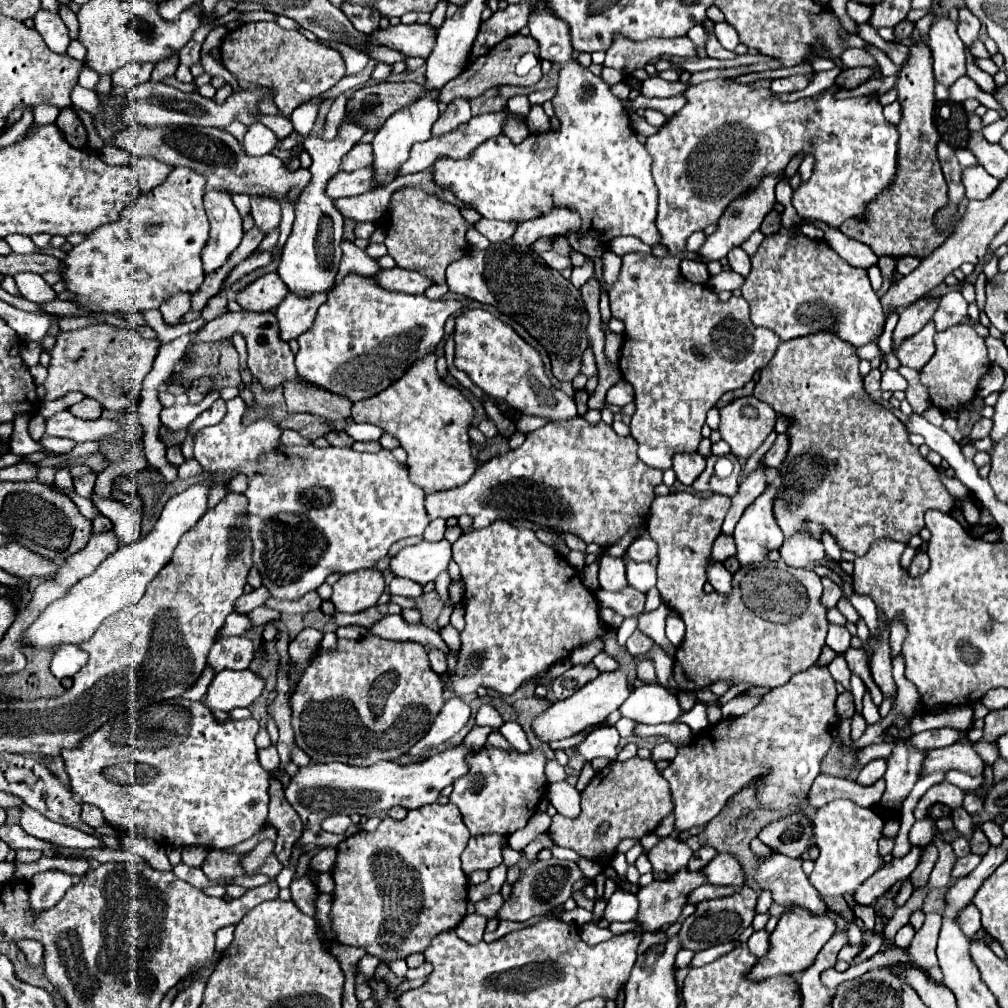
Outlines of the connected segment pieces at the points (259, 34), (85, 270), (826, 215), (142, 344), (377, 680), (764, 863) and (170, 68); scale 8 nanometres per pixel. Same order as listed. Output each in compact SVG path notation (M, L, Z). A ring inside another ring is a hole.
M248 22L228 30L220 44L224 68L238 80L272 90L272 102L282 116L290 118L296 106L324 94L346 74L340 52L310 42L298 30L280 28L276 22Z
M176 166L160 186L152 188L148 194L142 192L130 206L126 206L116 222L96 228L84 238L84 242L66 252L64 260L60 260L64 266L60 276L66 284L66 290L74 294L72 302L94 314L142 314L144 310L158 308L168 296L174 296L176 292L198 292L204 280L200 252L208 242L210 230L206 210L202 204L204 186L204 176L192 172L190 168Z
M712 80L712 82L702 82L698 86L690 86L684 94L688 98L686 106L674 114L674 118L670 118L668 124L662 126L662 130L654 136L650 136L646 140L646 150L650 152L650 156L654 158L654 166L652 166L652 174L654 174L654 182L656 182L656 188L660 192L658 196L658 216L656 216L656 228L658 228L658 234L660 234L660 244L668 248L668 252L672 256L680 256L684 250L686 250L686 240L692 232L696 230L704 230L706 226L710 224L716 224L716 220L722 216L724 208L732 202L732 198L740 196L742 192L750 190L752 186L756 186L764 176L768 174L774 174L774 172L780 172L784 170L784 166L790 162L790 158L798 152L804 152L804 154L814 154L816 156L816 164L814 164L814 174L810 180L802 182L796 190L794 190L794 196L792 196L792 206L796 208L796 212L802 216L802 218L814 218L814 220L822 220L826 222L828 226L832 228L840 228L840 224L844 220L850 220L850 218L858 218L858 220L864 220L864 216L868 214L868 204L880 194L884 192L884 188L888 188L894 180L896 180L896 154L898 154L898 130L894 124L888 124L882 116L882 106L876 98L870 98L870 96L860 96L860 98L842 98L842 100L836 100L832 94L824 94L820 100L798 100L798 102L780 102L780 100L770 100L770 90L756 90L756 88L750 88L748 84L730 84L726 86L728 80Z
M104 322L72 332L60 332L54 348L50 350L52 362L48 378L38 386L38 396L46 402L78 390L88 398L98 400L106 410L126 410L132 400L140 400L144 376L152 370L158 350L158 338L146 340L132 328L116 328Z
M372 634L360 640L340 640L340 652L316 656L300 676L290 702L296 746L314 762L372 766L380 760L398 760L428 732L444 704L444 680L428 668L428 652L422 644L392 642Z
M772 854L768 860L758 860L758 872L756 872L756 882L760 884L762 890L770 890L772 892L772 898L774 902L790 908L792 904L800 904L802 908L808 908L810 912L814 914L820 914L820 916L832 916L832 920L836 920L838 924L838 930L846 928L848 930L848 938L850 938L850 944L862 944L862 932L860 928L852 922L846 922L838 912L830 910L818 896L816 888L808 882L808 876L804 874L802 870L802 858L788 858L788 856L782 856L782 854Z
M178 52L170 54L170 60L158 62L158 64L154 66L152 80L154 80L154 82L160 82L160 80L162 80L162 78L166 78L166 76L174 76L176 68L178 68Z

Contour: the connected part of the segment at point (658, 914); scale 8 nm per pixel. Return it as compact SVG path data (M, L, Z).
M680 868L678 872L674 872L668 880L652 880L648 886L640 886L636 898L638 898L638 914L634 918L636 924L640 924L640 930L636 930L638 934L644 932L656 932L668 924L674 924L678 920L678 916L682 914L684 904L688 902L688 894L706 884L706 874L702 870L688 870L688 868Z

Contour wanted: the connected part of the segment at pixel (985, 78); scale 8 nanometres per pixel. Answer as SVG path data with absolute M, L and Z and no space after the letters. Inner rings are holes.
M966 47L966 61L966 74L970 76L970 78L972 78L983 91L993 93L995 88L993 76L982 71L974 63L974 57L970 50L968 50L968 47Z

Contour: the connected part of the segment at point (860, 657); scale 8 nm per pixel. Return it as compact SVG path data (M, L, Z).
M850 648L850 650L844 654L844 658L846 658L846 664L848 664L850 672L856 674L856 676L860 676L860 678L864 680L866 688L870 690L870 694L872 694L874 698L880 698L880 690L876 688L876 684L874 684L874 680L872 680L872 676L870 676L870 668L868 668L864 650L862 650L862 648L858 648L858 650Z

